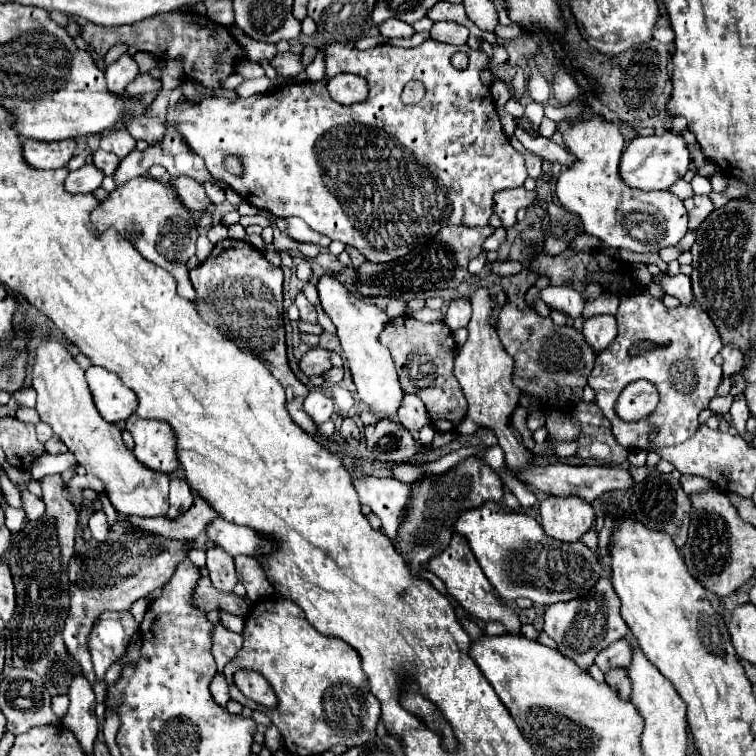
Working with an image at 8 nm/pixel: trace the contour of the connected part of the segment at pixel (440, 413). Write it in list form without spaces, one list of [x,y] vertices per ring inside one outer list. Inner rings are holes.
[[[399,316],[385,326],[379,338],[381,344],[387,346],[393,354],[401,388],[409,394],[419,396],[425,402],[431,424],[439,432],[455,430],[457,422],[461,422],[467,414],[467,400],[461,392],[457,378],[453,376],[453,358],[455,358],[457,344],[445,320],[423,324],[409,316]]]

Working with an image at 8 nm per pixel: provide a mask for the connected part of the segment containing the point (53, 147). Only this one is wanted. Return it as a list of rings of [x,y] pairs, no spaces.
[[[25,140],[23,154],[25,160],[35,168],[63,168],[75,154],[77,142],[39,142],[39,140]]]

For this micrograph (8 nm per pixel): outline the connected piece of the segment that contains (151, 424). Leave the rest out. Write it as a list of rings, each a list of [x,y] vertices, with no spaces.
[[[129,416],[125,428],[135,440],[135,456],[139,462],[153,470],[173,474],[179,470],[177,460],[177,440],[167,422],[145,420],[139,416]]]

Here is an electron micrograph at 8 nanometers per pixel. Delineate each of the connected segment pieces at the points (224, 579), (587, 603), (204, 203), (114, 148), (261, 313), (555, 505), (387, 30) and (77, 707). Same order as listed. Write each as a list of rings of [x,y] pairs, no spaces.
[[[213,546],[207,550],[207,568],[209,568],[209,578],[217,590],[233,590],[237,584],[235,576],[235,562],[233,556],[221,550],[219,546]]]
[[[605,576],[595,584],[595,588],[587,596],[563,604],[547,606],[543,630],[547,636],[551,636],[557,642],[559,652],[567,654],[567,658],[575,660],[583,670],[587,670],[587,666],[593,664],[595,656],[605,646],[629,634],[629,626],[623,622],[619,608],[621,608],[621,600],[615,594],[609,576]]]
[[[177,178],[177,180],[171,180],[171,184],[177,190],[177,196],[181,198],[181,202],[185,202],[185,206],[191,212],[205,212],[205,210],[209,210],[211,200],[207,198],[201,182],[191,180],[191,178]]]
[[[119,122],[109,134],[101,138],[101,148],[107,152],[113,152],[117,158],[125,158],[131,150],[135,150],[135,140],[127,132],[124,125]]]
[[[225,238],[215,244],[211,256],[191,270],[191,282],[197,290],[197,312],[205,322],[217,326],[225,336],[233,338],[237,346],[251,346],[249,350],[265,362],[269,372],[283,384],[287,392],[287,410],[309,434],[317,432],[317,424],[305,414],[303,400],[307,396],[307,386],[301,384],[289,368],[285,352],[285,328],[283,328],[283,272],[281,268],[269,264],[257,248],[245,240]]]
[[[545,498],[541,502],[541,524],[549,538],[561,542],[579,542],[591,530],[595,512],[577,498]]]
[[[387,20],[379,24],[379,32],[383,38],[411,38],[415,34],[411,24],[405,24],[401,20]]]
[[[79,674],[69,686],[69,712],[63,724],[77,736],[79,744],[87,754],[93,752],[93,742],[97,738],[97,718],[95,718],[95,694],[89,680]]]

